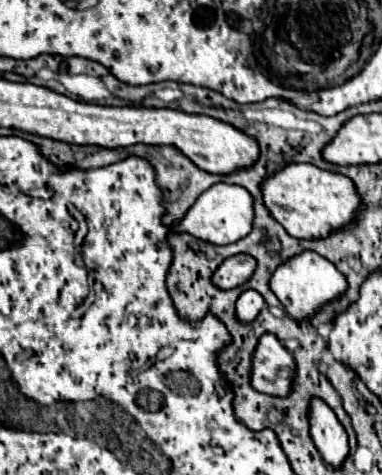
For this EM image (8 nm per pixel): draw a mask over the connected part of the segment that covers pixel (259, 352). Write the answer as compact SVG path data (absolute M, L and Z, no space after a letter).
M270 333L262 335L254 353L252 353L252 371L250 385L268 395L284 397L290 393L294 379L294 357L286 347Z

